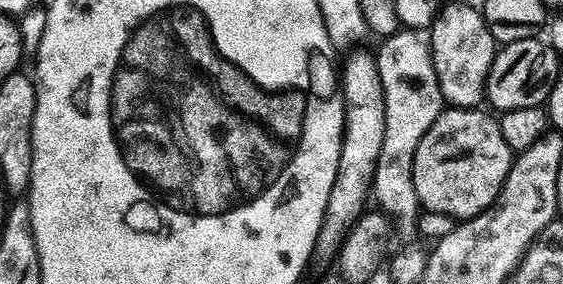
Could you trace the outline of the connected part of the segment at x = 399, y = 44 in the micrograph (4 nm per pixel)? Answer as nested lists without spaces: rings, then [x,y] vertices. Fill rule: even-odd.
[[[401,28],[398,32],[395,32],[393,35],[386,37],[380,44],[382,44],[379,50],[375,52],[375,61],[377,62],[378,68],[378,78],[381,80],[381,88],[382,88],[382,98],[385,104],[385,139],[381,144],[381,153],[378,154],[378,160],[375,163],[374,170],[374,182],[372,184],[372,197],[375,203],[375,200],[378,204],[376,204],[382,211],[384,211],[387,215],[392,216],[396,231],[399,231],[405,235],[407,238],[412,237],[409,236],[411,234],[415,234],[417,230],[417,221],[419,217],[419,203],[416,198],[416,191],[413,190],[413,180],[412,180],[412,160],[413,154],[417,146],[420,144],[421,138],[424,137],[425,131],[429,130],[429,126],[436,121],[436,118],[440,115],[445,108],[445,101],[443,95],[440,92],[440,84],[437,82],[436,70],[432,64],[430,45],[423,39],[423,41],[418,37],[420,36],[416,31],[412,29],[404,29]]]

